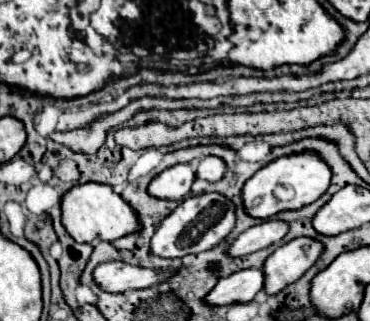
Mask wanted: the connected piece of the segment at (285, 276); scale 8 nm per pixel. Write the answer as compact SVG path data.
M311 238L291 240L279 246L263 264L263 290L273 296L303 276L323 252L323 244Z

